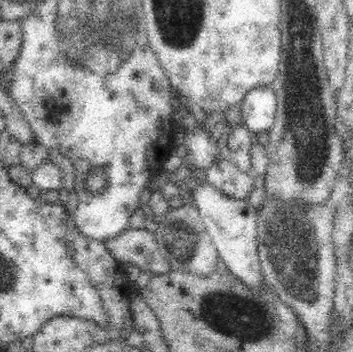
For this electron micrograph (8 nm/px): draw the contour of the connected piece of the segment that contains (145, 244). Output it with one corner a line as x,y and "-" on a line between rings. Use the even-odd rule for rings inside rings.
128,230
122,232
122,236
114,236
114,240
104,244
116,256
116,260
120,260
122,266
134,264
142,272
150,274
170,272
170,264
162,256
152,230

